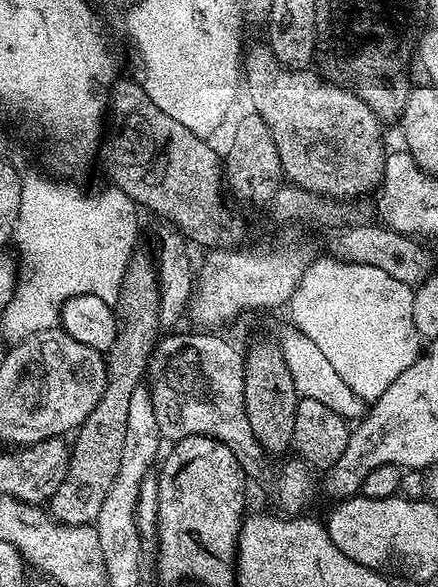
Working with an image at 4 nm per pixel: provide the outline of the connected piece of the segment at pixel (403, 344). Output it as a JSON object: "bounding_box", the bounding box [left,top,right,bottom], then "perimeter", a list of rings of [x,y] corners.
{"bounding_box":[289,259,421,403],"perimeter":[[[338,259],[328,260],[328,265],[320,271],[315,277],[315,285],[304,283],[300,285],[295,293],[293,300],[290,302],[289,310],[291,309],[291,317],[294,328],[308,336],[309,339],[317,345],[319,351],[325,355],[326,359],[332,364],[333,370],[341,375],[341,379],[345,381],[356,392],[357,395],[363,398],[364,402],[374,403],[378,397],[385,395],[385,391],[391,383],[405,370],[413,367],[413,363],[421,356],[421,338],[417,327],[413,323],[413,299],[415,298],[412,286],[401,283],[397,279],[393,279],[389,275],[385,275],[385,271],[381,271],[381,267],[369,267],[368,265],[349,265],[345,261]]]}

